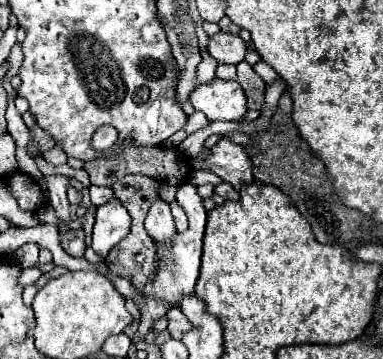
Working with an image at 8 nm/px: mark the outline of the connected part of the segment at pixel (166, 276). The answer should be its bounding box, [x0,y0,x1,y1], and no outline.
[143,183,207,307]

